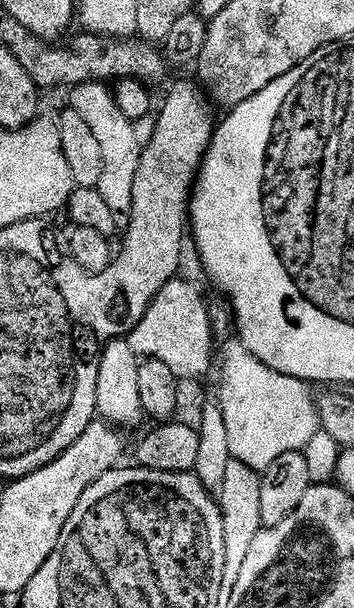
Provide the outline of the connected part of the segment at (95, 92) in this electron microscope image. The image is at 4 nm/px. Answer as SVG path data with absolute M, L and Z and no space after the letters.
M107 83L79 84L71 89L70 107L78 110L90 126L98 147L102 149L102 182L99 190L110 210L118 218L127 218L132 215L134 206L134 178L138 175L138 162L140 161L141 146L137 143L134 134L134 124L118 110L115 91Z

